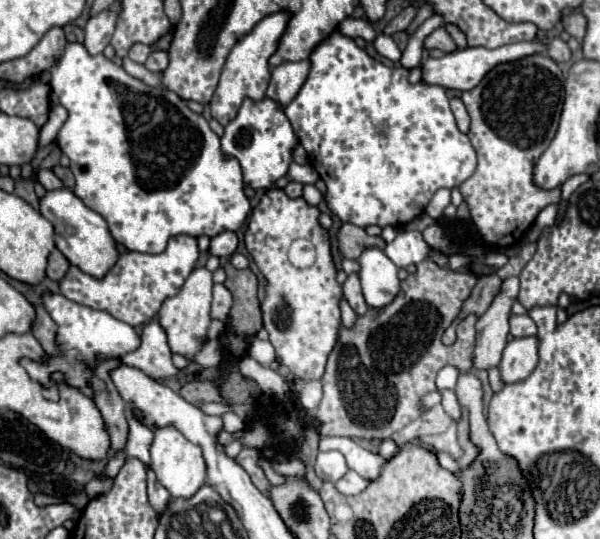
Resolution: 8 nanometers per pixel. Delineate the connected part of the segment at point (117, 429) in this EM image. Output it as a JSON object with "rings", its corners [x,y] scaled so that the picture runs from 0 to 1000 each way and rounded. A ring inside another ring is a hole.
{"rings":[[[170,666],[170,673],[163,673],[163,681],[157,681],[157,703],[150,703],[150,711],[157,711],[157,748],[177,781],[187,833],[193,840],[203,837],[213,818],[213,781],[210,781],[210,766],[207,766],[210,748],[203,744],[203,737],[197,733],[193,718],[187,714],[187,707],[180,699],[180,688],[197,677],[200,677],[200,670],[193,670],[193,666]]]}

